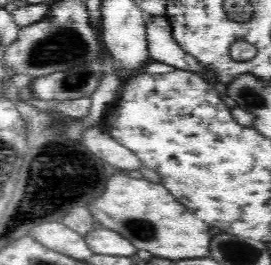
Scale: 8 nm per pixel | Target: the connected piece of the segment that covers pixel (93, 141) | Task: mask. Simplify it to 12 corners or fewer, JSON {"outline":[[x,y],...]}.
{"outline":[[97,125],[86,147],[106,164],[140,169],[142,160]]}

